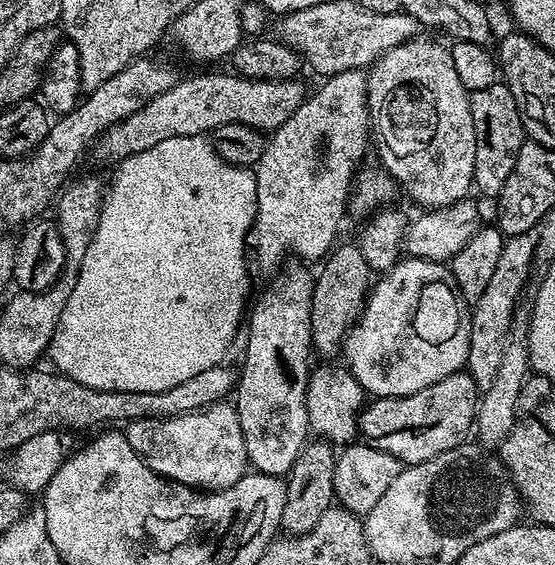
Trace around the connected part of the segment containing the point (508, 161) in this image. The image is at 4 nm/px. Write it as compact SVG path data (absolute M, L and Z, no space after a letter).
M503 83L482 87L482 91L470 94L470 115L474 119L474 175L472 184L475 192L484 197L499 198L510 171L514 171L514 159L526 140L522 119L519 117L518 105L514 95Z

